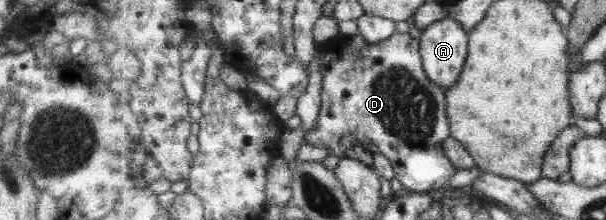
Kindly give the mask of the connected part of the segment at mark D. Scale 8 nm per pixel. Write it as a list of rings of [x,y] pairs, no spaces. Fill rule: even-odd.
[[[395,32],[389,40],[372,44],[360,34],[343,35],[320,44],[320,52],[315,57],[322,58],[320,65],[324,72],[322,107],[318,123],[305,135],[308,144],[325,148],[340,159],[353,157],[365,164],[374,163],[375,153],[384,154],[391,159],[404,192],[425,193],[447,186],[457,168],[446,155],[442,143],[451,137],[445,91],[426,73],[420,39],[408,33]]]

